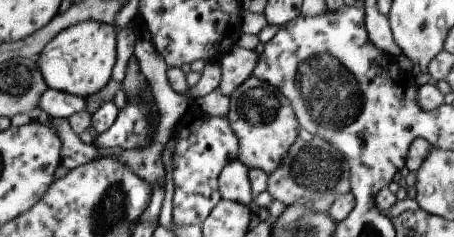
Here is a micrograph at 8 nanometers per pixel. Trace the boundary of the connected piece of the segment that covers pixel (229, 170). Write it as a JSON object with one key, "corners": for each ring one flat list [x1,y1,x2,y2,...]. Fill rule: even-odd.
{"corners":[[238,158,229,160,219,172,218,192,221,198,231,200,247,207,252,206,248,168]]}

